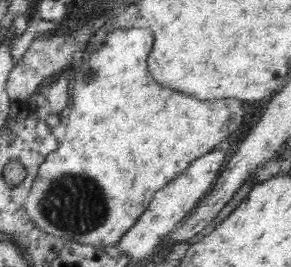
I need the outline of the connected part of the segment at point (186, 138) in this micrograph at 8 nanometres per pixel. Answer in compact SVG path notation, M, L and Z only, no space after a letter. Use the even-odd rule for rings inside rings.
M150 28L116 29L107 35L110 40L98 52L81 56L78 61L78 74L69 90L66 136L43 158L25 201L26 212L43 231L66 242L77 240L100 248L116 245L150 204L154 193L182 174L196 158L226 142L242 126L246 114L236 98L198 100L154 82L146 70L146 58L152 50Z

